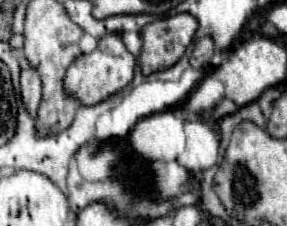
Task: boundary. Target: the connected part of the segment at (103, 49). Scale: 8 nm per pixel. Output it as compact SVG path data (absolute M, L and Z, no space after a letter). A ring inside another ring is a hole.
M106 34L104 38L100 38L98 48L92 54L82 54L68 66L64 88L68 90L68 94L76 96L82 104L92 106L112 96L114 92L122 90L126 84L130 84L130 80L134 78L134 66L136 66L136 60L126 50L122 38L118 34Z

